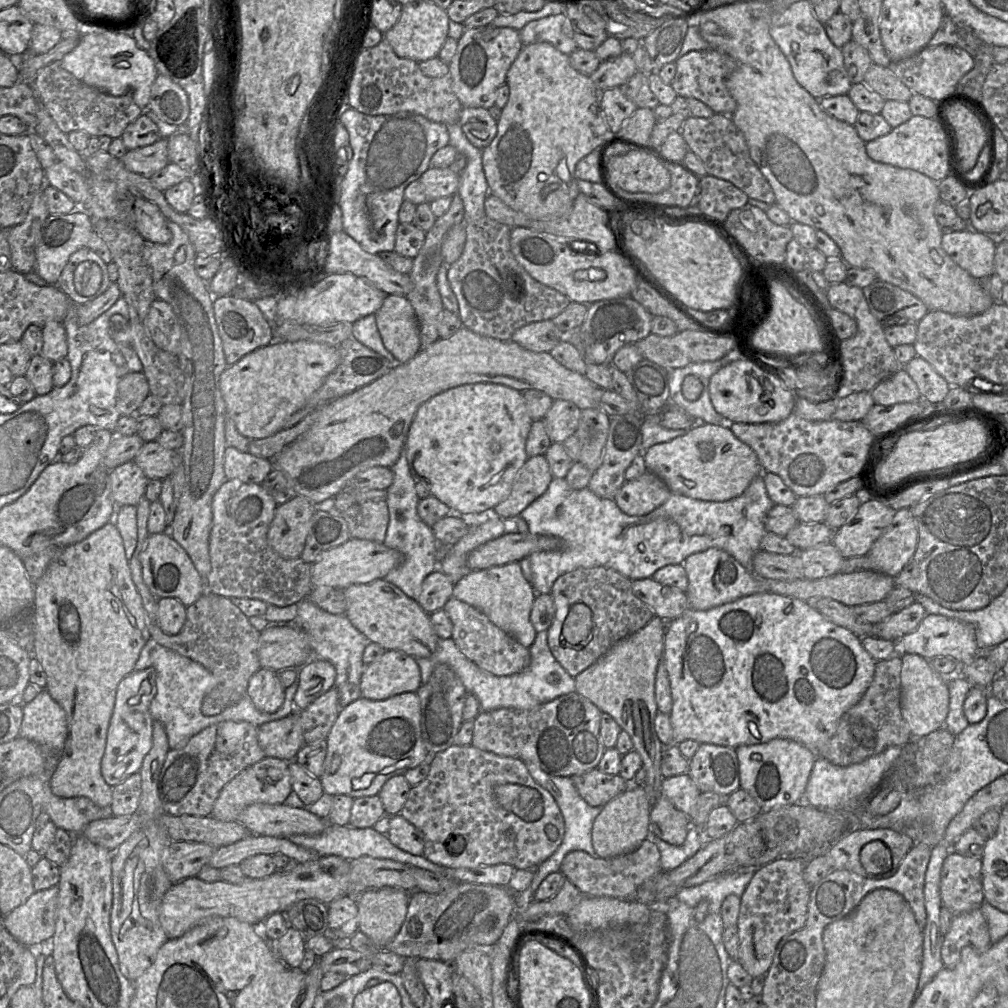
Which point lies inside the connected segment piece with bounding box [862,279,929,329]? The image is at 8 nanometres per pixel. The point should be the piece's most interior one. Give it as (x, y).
(891, 305)

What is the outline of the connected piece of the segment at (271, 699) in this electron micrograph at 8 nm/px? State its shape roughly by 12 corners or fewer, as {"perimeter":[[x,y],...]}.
{"perimeter":[[260,668],[247,695],[261,712],[285,700],[279,672]]}

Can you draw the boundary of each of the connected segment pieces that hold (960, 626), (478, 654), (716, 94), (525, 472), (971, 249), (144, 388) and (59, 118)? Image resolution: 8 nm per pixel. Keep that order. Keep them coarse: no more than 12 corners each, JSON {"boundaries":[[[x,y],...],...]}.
{"boundaries":[[[928,614],[899,652],[970,664],[980,651],[971,625]],[[443,607],[458,649],[497,676],[525,670],[529,648],[475,607]],[[715,49],[675,61],[671,86],[714,113],[732,115],[726,87],[736,62]],[[545,455],[528,458],[492,515],[517,518],[552,479]],[[945,232],[942,247],[972,277],[994,275],[997,237]],[[143,372],[125,374],[117,387],[120,416],[135,415],[149,394]],[[54,61],[32,88],[65,134],[121,138],[143,114]]]}

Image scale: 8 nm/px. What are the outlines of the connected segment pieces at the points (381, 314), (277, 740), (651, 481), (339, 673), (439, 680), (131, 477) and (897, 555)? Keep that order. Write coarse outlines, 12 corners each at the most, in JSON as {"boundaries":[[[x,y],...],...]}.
{"boundaries":[[[387,295],[375,317],[397,363],[421,350],[406,296]],[[297,711],[257,728],[266,757],[291,761],[304,745]],[[650,471],[626,481],[613,500],[629,516],[645,516],[670,497]],[[308,598],[294,623],[312,659],[330,662],[340,709],[361,697],[371,642],[346,615]],[[438,664],[416,694],[430,756],[454,744],[468,692]],[[134,461],[108,474],[116,507],[137,506],[148,478]],[[896,511],[866,554],[871,570],[895,578],[913,557],[918,529]]]}

